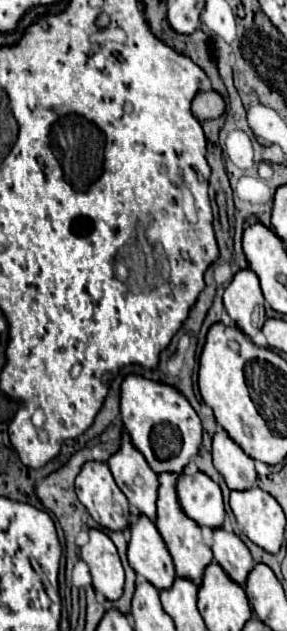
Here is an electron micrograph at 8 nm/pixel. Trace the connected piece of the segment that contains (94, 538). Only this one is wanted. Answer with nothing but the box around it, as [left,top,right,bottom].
[81,530,125,600]

